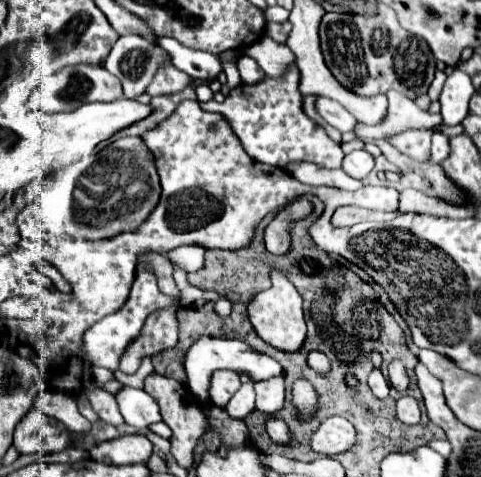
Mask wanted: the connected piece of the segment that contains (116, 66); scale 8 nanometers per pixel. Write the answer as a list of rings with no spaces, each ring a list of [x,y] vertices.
[[[122,35],[114,43],[104,67],[122,81],[124,95],[132,99],[146,91],[162,65],[170,63],[172,57],[164,47],[140,35]]]

